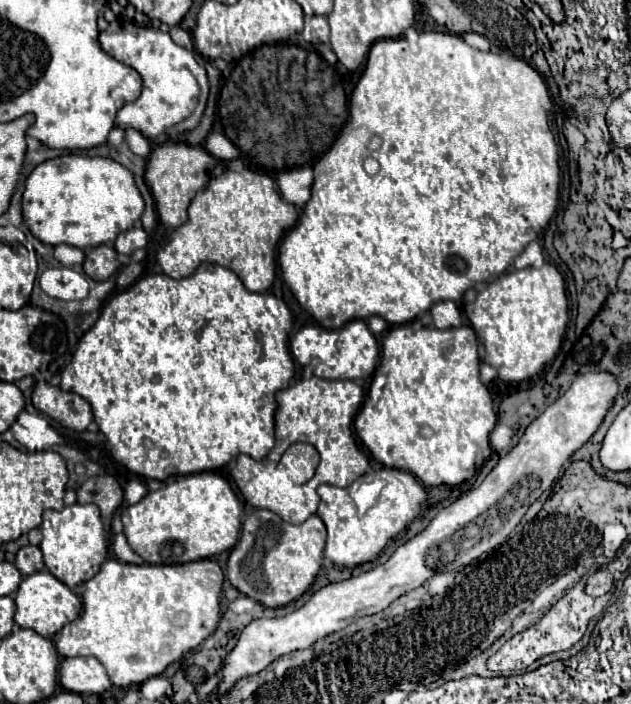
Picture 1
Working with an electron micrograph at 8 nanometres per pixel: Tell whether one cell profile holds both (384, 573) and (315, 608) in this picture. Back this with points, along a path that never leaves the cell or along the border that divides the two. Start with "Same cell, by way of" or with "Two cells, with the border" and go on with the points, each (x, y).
Same cell, by way of (349, 591)

